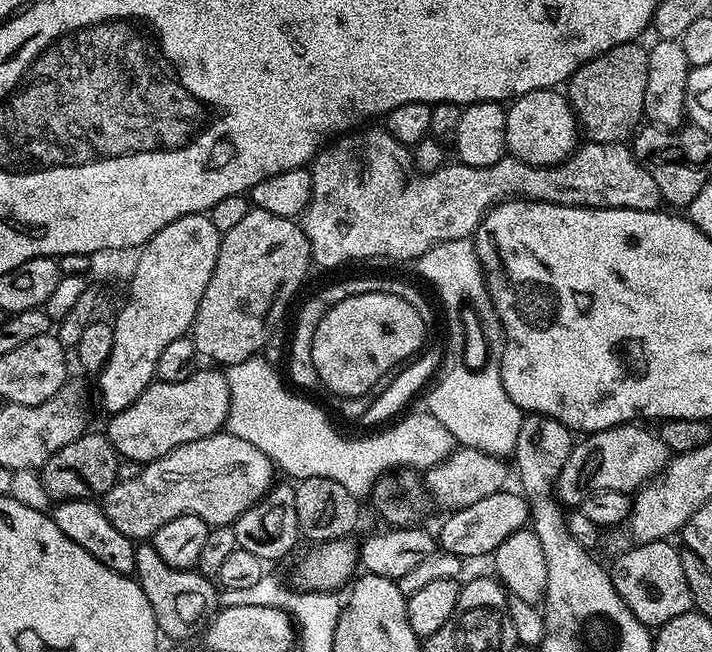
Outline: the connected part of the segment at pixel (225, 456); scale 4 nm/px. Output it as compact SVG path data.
M221 430L213 436L198 438L194 442L186 442L178 446L170 454L153 460L151 464L144 465L142 474L129 476L117 482L102 498L102 507L106 518L122 530L134 542L147 541L166 522L174 522L174 518L183 516L197 516L202 518L209 526L217 524L235 525L236 519L250 506L254 506L267 494L273 486L274 465L272 459L258 446L238 438L233 432Z

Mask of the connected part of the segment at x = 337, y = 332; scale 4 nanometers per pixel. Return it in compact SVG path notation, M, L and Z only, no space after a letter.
M366 294L346 298L331 308L322 322L318 322L312 343L314 370L320 384L336 396L366 394L378 384L380 378L411 361L425 347L424 332L426 326L418 310L414 310L414 306L398 294Z

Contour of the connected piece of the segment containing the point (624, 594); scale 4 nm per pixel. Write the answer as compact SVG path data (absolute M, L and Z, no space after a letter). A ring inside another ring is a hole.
M667 539L649 544L636 544L628 548L610 564L612 585L616 593L630 606L630 614L649 629L661 628L670 618L693 611L690 586L686 586L686 573L682 570L681 549L668 544Z

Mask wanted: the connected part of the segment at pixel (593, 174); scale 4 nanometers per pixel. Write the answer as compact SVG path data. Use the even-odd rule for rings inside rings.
M383 127L367 128L352 130L333 139L317 151L310 164L312 193L302 217L302 227L310 242L313 261L324 268L336 268L347 260L372 260L375 256L416 262L433 244L471 237L492 205L509 198L541 200L575 208L629 208L647 212L657 211L662 204L658 185L654 178L650 178L650 170L634 158L631 147L624 142L584 142L560 164L550 166L530 166L508 154L503 160L494 162L494 166L475 168L448 162L433 172L421 172L412 161L409 145L399 144Z

